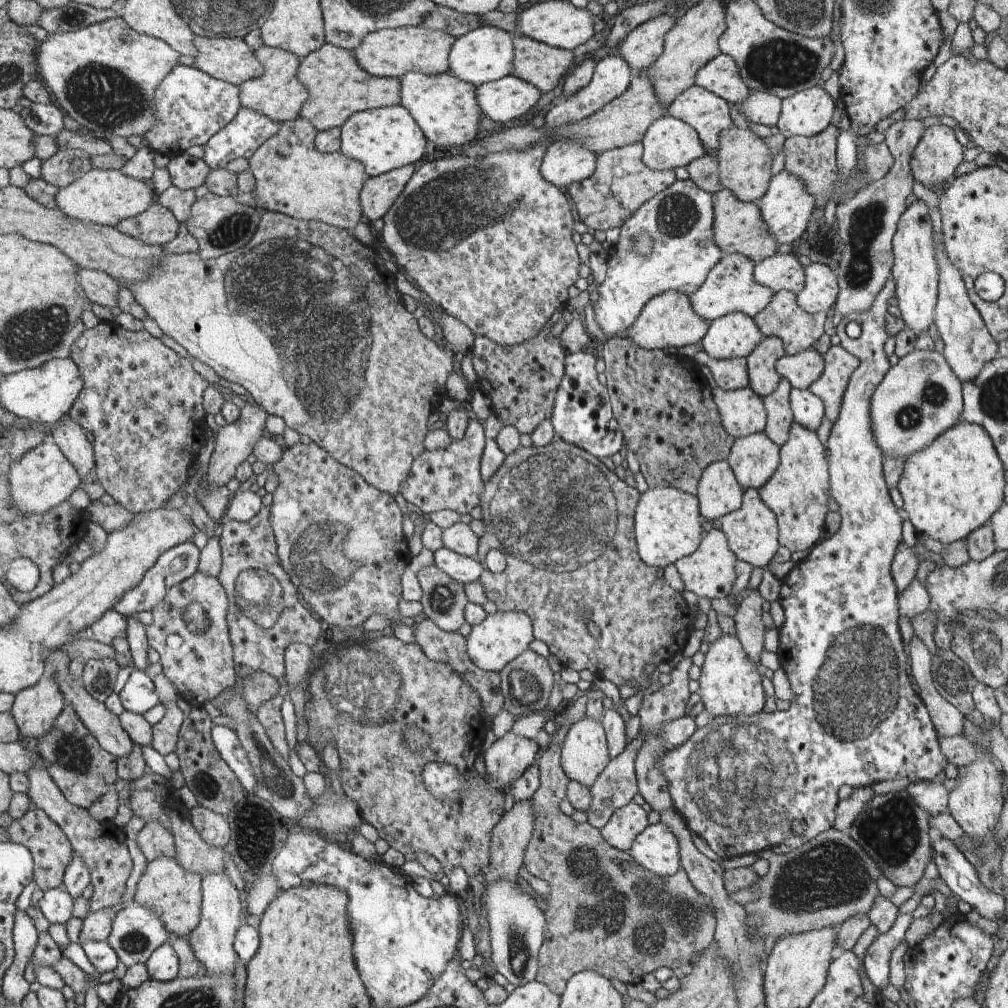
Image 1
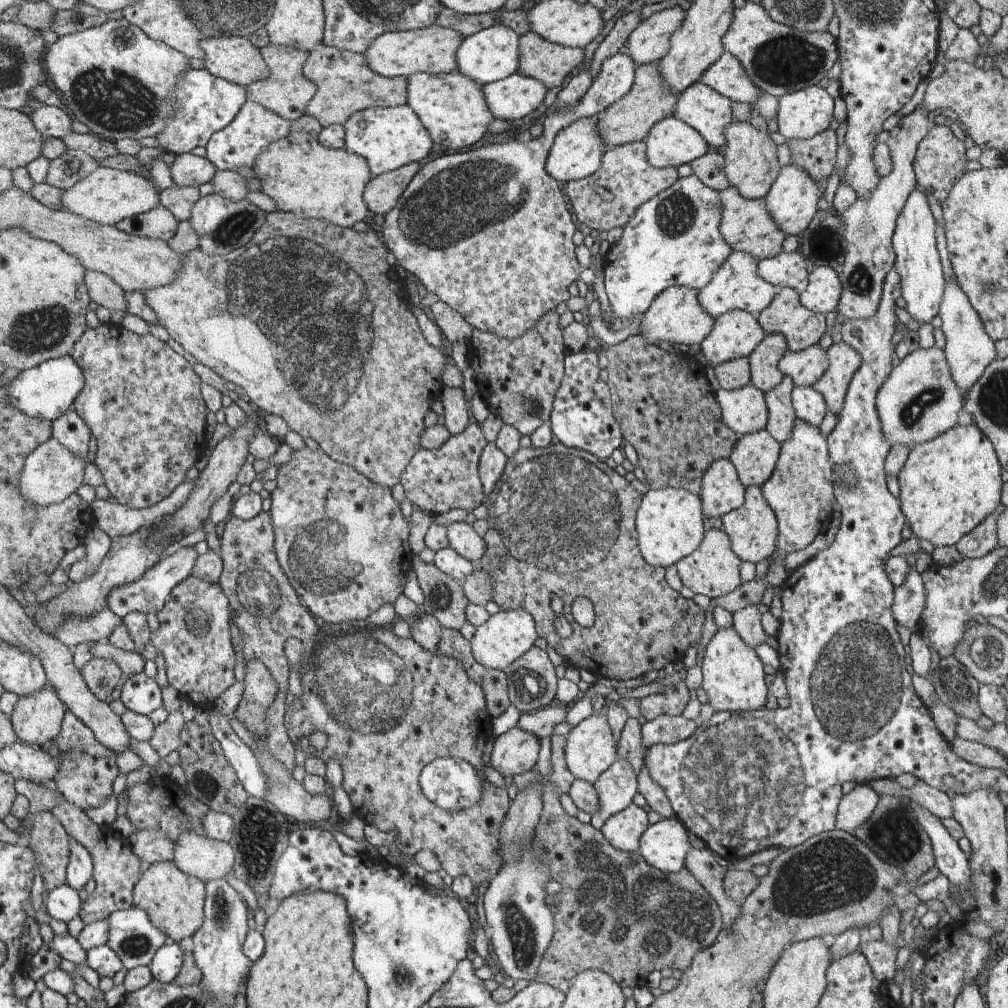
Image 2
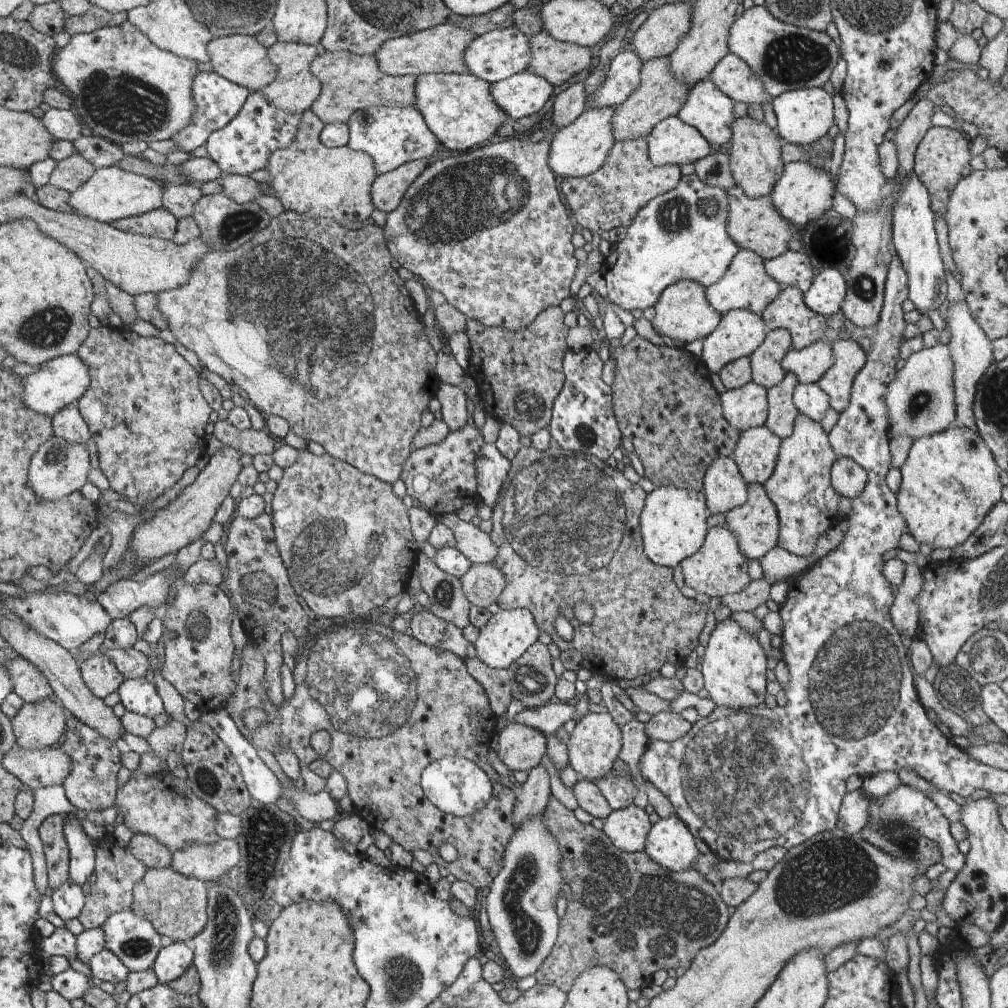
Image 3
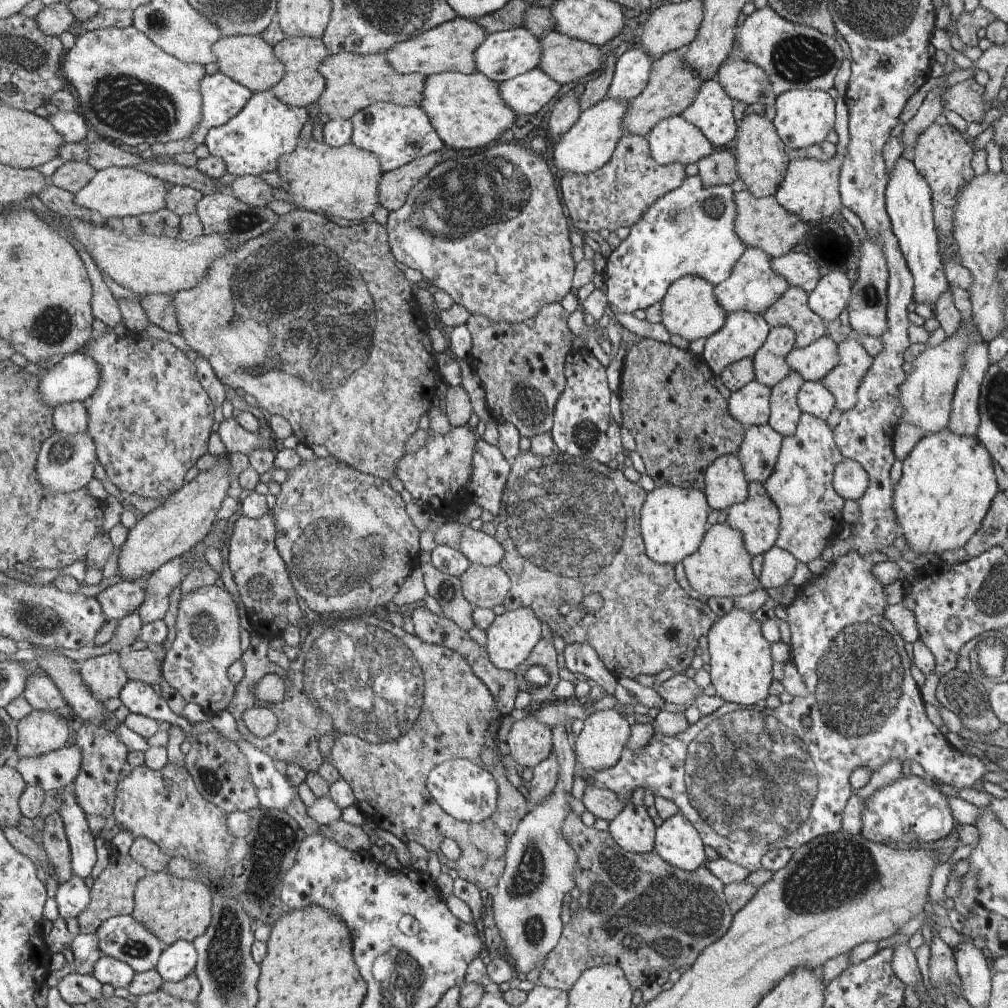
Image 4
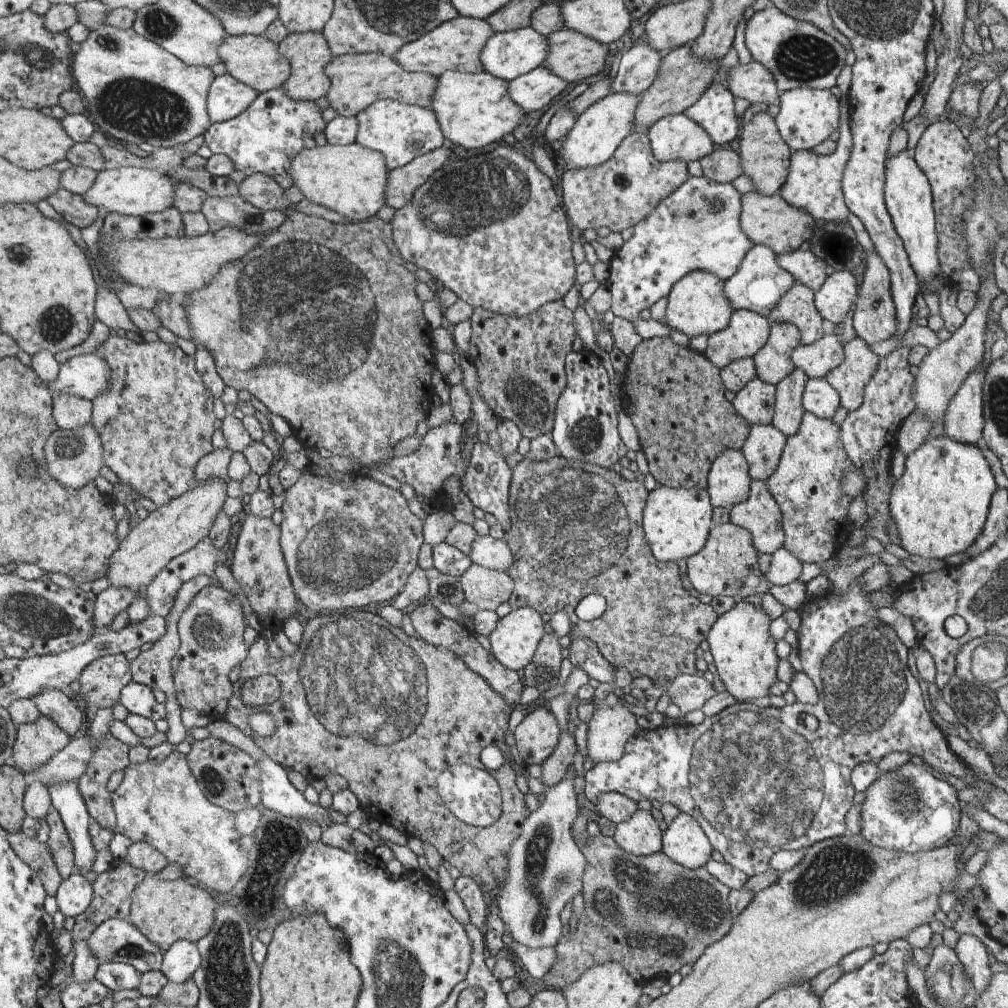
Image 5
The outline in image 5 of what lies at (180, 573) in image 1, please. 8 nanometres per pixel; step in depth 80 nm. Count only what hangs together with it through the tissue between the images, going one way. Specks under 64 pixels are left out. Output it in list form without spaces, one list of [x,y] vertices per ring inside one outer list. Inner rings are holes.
[[[111,586],[94,598],[93,626],[96,631],[105,630],[106,626],[118,616],[122,610],[127,610],[134,602],[137,593],[129,589],[113,589]]]

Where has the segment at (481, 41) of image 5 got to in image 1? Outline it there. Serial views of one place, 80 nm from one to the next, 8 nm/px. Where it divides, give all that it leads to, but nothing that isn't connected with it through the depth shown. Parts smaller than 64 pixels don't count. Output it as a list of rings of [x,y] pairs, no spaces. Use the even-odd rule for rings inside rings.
[[[397,27],[381,29],[362,38],[357,48],[351,52],[358,65],[371,76],[401,78],[406,72],[416,72],[425,75],[447,73],[449,69],[449,53],[455,38],[445,34],[443,30],[431,30],[422,27]]]

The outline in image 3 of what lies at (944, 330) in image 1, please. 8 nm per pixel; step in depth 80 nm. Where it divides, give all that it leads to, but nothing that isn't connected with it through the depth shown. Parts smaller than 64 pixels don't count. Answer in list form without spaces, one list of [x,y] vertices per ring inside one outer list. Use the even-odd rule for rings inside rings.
[[[954,302],[948,304],[947,314],[945,314],[945,326],[949,332],[949,341],[946,343],[953,364],[953,388],[955,392],[955,420],[951,422],[951,428],[969,428],[976,432],[977,425],[971,406],[973,406],[973,396],[975,395],[975,386],[979,378],[983,376],[987,366],[993,362],[993,350],[991,341],[983,334],[983,330],[977,326],[973,314],[963,302]]]

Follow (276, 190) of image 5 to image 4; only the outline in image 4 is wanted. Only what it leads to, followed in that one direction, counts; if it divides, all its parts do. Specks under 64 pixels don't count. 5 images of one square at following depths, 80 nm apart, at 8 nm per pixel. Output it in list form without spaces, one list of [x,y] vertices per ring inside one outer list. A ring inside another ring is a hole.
[[[254,175],[236,177],[226,189],[233,198],[249,207],[265,207],[267,202],[273,200],[271,186]]]

